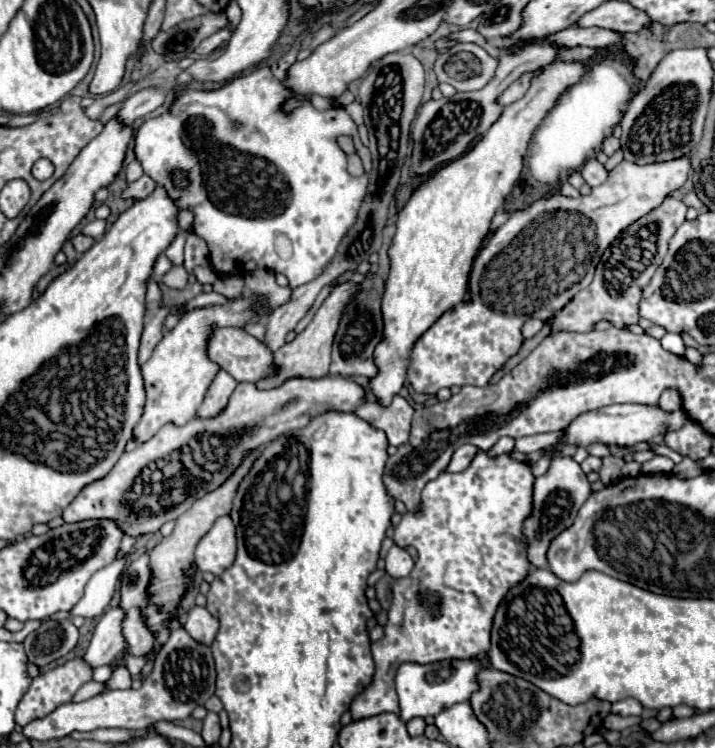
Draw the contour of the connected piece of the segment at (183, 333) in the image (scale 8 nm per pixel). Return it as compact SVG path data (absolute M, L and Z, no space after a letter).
M243 295L239 299L231 299L227 305L221 307L205 307L195 309L181 317L181 321L175 325L175 329L167 331L159 345L155 347L151 359L141 365L141 375L145 381L147 401L143 415L139 423L133 429L133 439L143 445L147 443L163 425L173 423L177 427L191 421L205 397L207 387L211 385L213 377L221 369L217 363L211 363L207 359L205 347L207 339L211 335L213 327L243 327L249 321L257 321L259 317L253 313L253 299L249 295Z

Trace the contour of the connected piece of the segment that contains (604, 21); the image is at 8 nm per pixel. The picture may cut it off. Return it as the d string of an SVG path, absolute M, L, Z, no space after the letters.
M611 1L583 15L577 21L577 25L579 27L601 27L601 29L617 31L617 33L627 33L627 31L643 29L649 21L651 19L643 15L643 11L635 11L635 7L631 7L627 1Z

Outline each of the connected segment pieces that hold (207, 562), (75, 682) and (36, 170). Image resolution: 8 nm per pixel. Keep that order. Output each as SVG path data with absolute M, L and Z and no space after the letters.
M219 517L211 531L197 543L195 565L199 571L221 575L235 561L235 525L231 517Z
M73 657L65 661L63 665L57 665L49 669L47 673L41 673L39 667L29 663L27 673L31 677L31 687L20 700L15 711L15 722L20 726L25 726L33 719L45 717L55 710L61 703L69 703L77 689L93 679L93 667L83 659L83 657Z
M39 159L36 161L32 168L33 176L39 180L43 181L52 176L54 172L54 167L48 159Z

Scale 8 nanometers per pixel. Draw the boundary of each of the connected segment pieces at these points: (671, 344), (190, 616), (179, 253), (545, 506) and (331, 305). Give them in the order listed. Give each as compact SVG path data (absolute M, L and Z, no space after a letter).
M666 333L660 340L661 346L674 354L684 355L685 345L680 334Z
M193 607L187 613L187 621L183 627L195 641L211 645L215 639L215 631L219 629L219 621L205 607Z
M181 229L181 231L175 235L175 239L169 243L169 247L165 249L165 255L169 257L169 261L171 261L173 265L183 265L185 239L187 239L187 231Z
M557 457L551 461L549 471L535 479L533 485L533 511L523 521L523 535L527 541L527 559L533 567L547 567L547 549L551 541L573 525L579 507L589 499L591 485L587 475L571 457Z
M355 283L337 285L333 289L333 293L325 299L325 303L317 309L315 317L307 325L307 329L303 333L299 333L291 343L285 343L279 351L275 351L273 365L277 367L277 373L267 377L267 379L257 381L255 385L259 389L275 389L275 387L283 385L287 379L293 379L293 377L307 377L307 379L321 379L321 377L325 377L327 369L329 369L329 363L331 363L331 343L333 343L335 331L339 327L339 319L341 319L343 307L347 305L347 297L351 293L355 293L355 289L357 289Z

